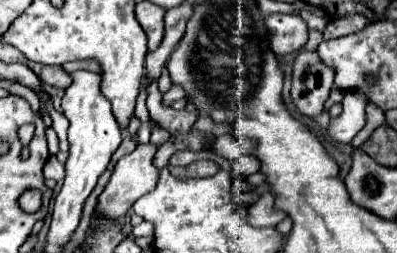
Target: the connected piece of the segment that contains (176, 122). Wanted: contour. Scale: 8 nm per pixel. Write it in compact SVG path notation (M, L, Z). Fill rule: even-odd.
M146 73L142 77L142 87L146 86L148 95L146 106L154 121L172 136L176 134L188 134L194 126L194 120L198 120L200 112L191 101L187 101L186 108L180 112L162 105L162 94L157 89L157 82L149 82Z

